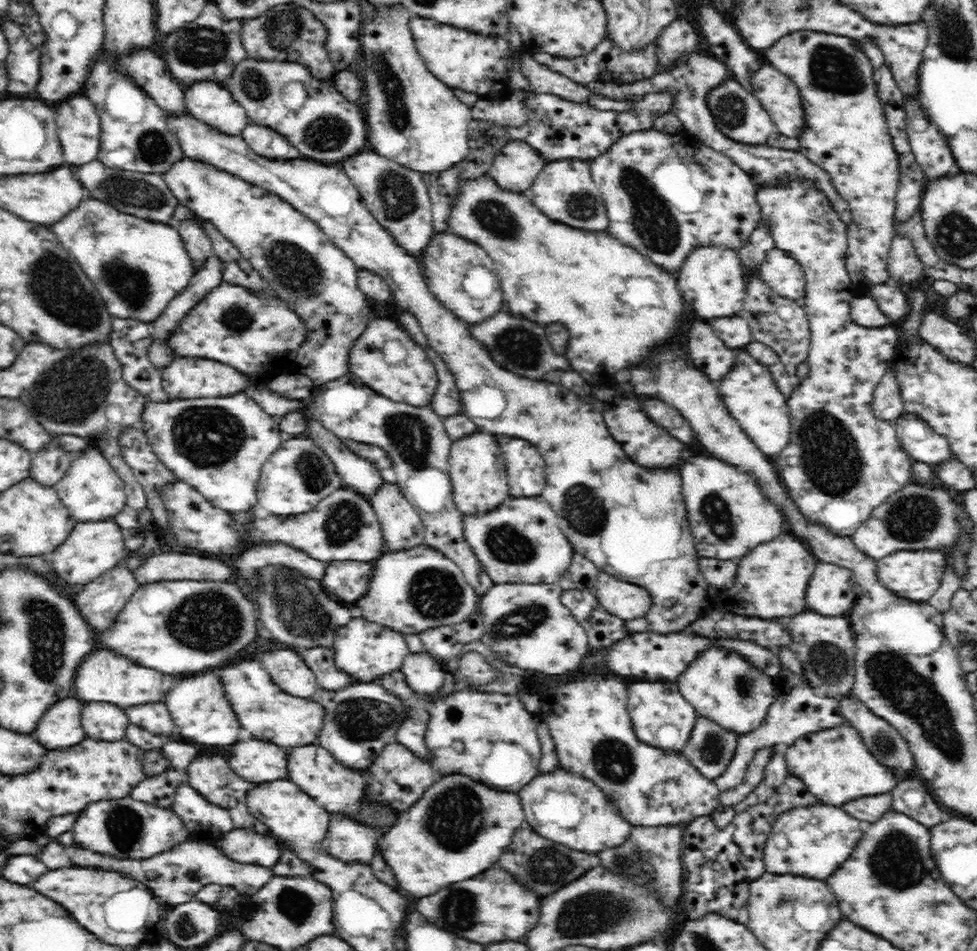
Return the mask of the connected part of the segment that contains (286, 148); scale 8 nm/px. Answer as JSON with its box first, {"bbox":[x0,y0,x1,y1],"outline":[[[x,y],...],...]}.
{"bbox":[241,124,301,159],"outline":[[[250,124],[241,132],[242,138],[252,147],[252,150],[268,158],[290,159],[301,156],[301,152],[286,136],[278,134],[270,126]]]}

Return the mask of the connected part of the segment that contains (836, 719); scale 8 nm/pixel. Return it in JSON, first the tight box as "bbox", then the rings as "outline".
{"bbox":[715,668,845,791],"outline":[[[784,668],[780,680],[775,685],[775,700],[770,704],[764,720],[754,730],[739,733],[735,757],[728,765],[728,770],[724,772],[724,775],[716,778],[715,784],[721,791],[735,788],[744,781],[748,767],[759,750],[770,749],[782,744],[787,747],[796,742],[798,738],[802,738],[804,734],[836,726],[845,718],[841,713],[840,703],[836,699],[832,699],[832,696],[817,693],[806,680],[790,673],[786,668]]]}

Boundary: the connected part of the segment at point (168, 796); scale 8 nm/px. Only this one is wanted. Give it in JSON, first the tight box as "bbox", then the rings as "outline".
{"bbox":[131,770,186,807],"outline":[[[164,770],[148,776],[136,790],[132,790],[131,798],[170,807],[175,802],[175,795],[186,776],[176,770]]]}

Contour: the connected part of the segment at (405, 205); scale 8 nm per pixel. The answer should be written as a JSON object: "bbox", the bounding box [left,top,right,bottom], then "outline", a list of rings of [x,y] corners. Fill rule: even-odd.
{"bbox":[342,150,434,255],"outline":[[[360,150],[354,156],[348,156],[342,162],[342,168],[359,190],[374,218],[391,231],[396,242],[412,254],[422,255],[422,251],[434,236],[431,194],[428,194],[427,183],[422,176],[372,150]]]}

